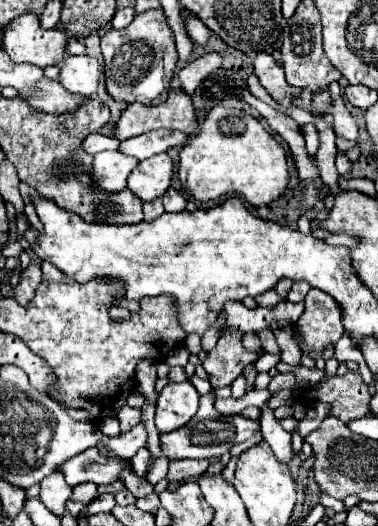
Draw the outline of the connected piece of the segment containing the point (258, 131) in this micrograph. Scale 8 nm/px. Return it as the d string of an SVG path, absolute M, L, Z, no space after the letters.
M220 106L208 112L200 132L180 150L178 178L198 202L222 202L238 194L252 206L278 200L290 180L286 150L280 142L254 116Z

